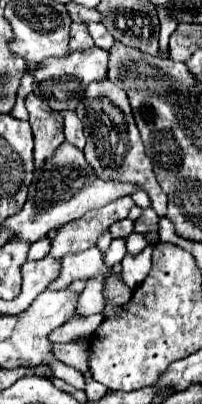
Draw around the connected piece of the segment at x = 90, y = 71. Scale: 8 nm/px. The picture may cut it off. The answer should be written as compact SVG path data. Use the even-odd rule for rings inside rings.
M99 46L69 52L63 58L47 58L39 70L29 68L35 78L33 92L39 94L39 98L43 98L53 110L75 110L85 96L85 88L93 82L101 82L103 78L107 78L107 62L109 50Z

